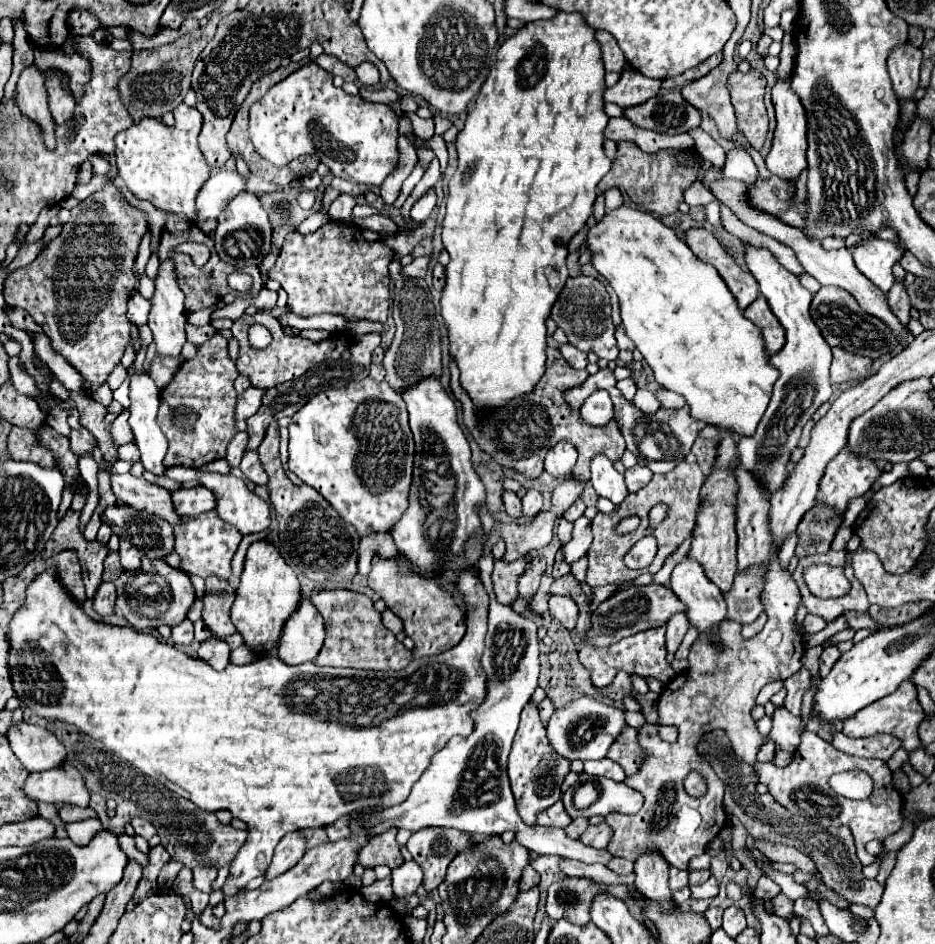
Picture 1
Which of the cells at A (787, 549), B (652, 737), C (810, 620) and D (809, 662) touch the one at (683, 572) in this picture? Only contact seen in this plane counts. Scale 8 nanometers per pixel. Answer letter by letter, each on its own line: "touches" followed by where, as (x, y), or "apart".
A: apart
B: touches (718, 624)
C: apart
D: apart

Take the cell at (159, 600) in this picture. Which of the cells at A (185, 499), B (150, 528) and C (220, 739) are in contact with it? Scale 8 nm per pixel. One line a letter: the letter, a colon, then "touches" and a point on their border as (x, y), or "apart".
A: apart
B: touches (141, 563)
C: touches (136, 628)

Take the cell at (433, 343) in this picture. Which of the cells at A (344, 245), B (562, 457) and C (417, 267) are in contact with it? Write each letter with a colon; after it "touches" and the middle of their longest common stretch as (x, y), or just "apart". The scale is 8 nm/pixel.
A: touches (388, 267)
B: apart
C: touches (411, 275)

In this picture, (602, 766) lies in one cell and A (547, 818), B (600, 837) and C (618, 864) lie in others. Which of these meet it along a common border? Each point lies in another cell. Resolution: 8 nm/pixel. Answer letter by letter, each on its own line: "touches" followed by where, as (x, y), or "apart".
A: apart
B: apart
C: apart

